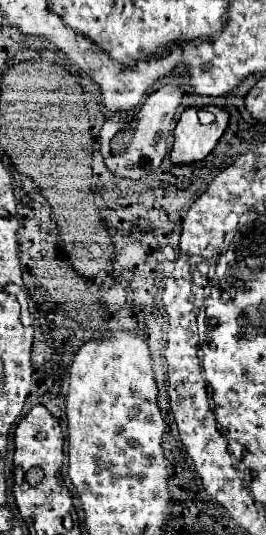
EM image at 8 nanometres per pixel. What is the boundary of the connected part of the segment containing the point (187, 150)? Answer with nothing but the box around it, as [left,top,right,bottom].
[170,107,228,165]

